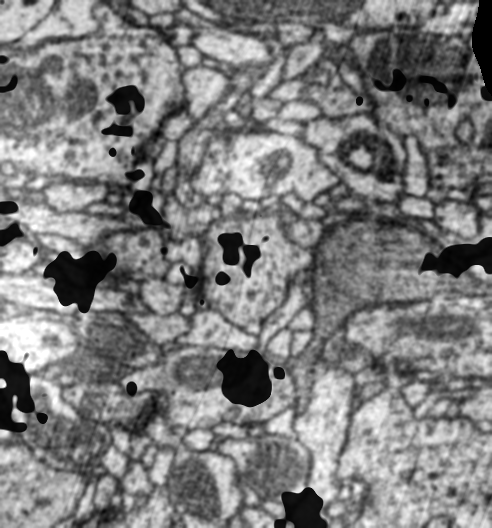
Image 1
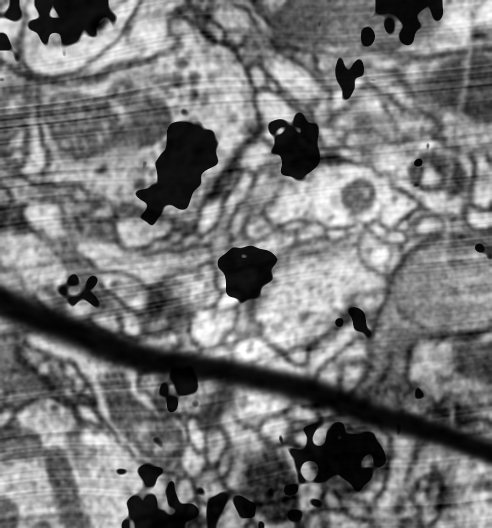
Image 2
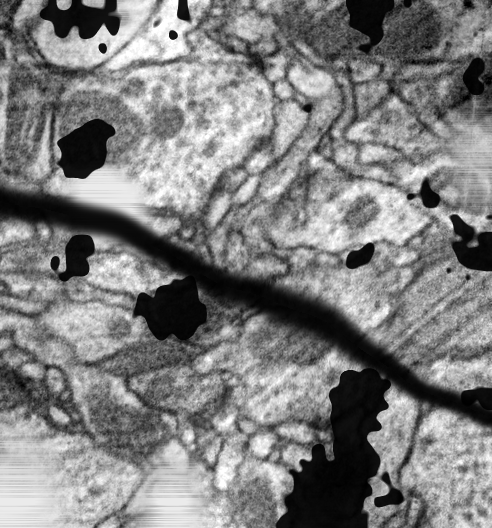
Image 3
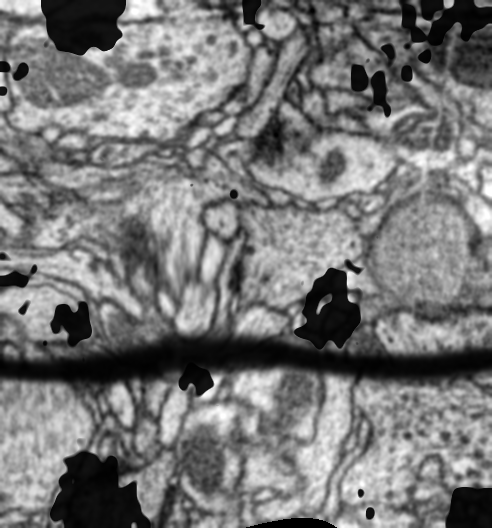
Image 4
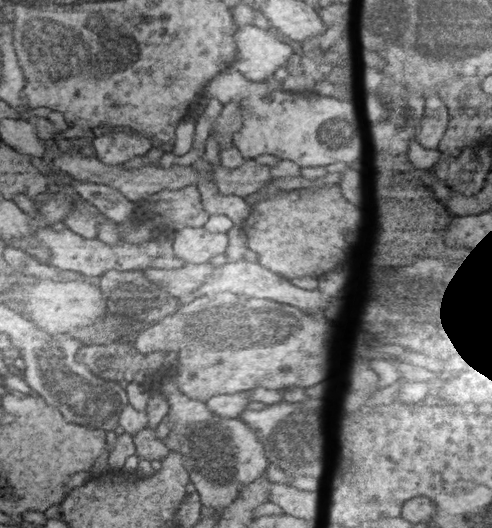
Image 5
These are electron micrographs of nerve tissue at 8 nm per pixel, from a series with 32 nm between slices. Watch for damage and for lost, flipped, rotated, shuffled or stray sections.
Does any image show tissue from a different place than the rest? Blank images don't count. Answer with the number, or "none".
none

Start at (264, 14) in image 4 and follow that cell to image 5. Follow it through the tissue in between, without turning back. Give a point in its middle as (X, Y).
(291, 17)

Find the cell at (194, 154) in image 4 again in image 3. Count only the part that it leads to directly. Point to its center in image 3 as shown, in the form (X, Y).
(219, 241)

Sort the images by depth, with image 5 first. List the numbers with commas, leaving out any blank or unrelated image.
5, 2, 1, 3, 4

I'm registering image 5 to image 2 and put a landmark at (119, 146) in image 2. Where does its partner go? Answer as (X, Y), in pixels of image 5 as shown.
(93, 71)

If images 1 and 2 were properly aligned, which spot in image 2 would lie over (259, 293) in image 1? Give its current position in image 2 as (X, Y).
(313, 315)

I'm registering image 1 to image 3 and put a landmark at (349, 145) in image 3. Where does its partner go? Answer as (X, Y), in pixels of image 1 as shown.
(272, 103)

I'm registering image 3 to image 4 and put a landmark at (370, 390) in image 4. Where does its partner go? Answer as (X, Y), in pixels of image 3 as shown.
(422, 467)

